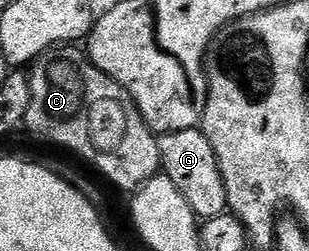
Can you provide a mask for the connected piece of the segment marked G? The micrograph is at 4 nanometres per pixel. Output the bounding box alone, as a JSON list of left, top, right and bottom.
[158,129,228,220]

